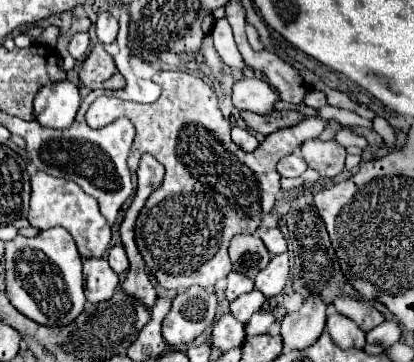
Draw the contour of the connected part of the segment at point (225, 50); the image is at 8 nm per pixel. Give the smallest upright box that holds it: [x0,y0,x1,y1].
[212,17,244,69]

